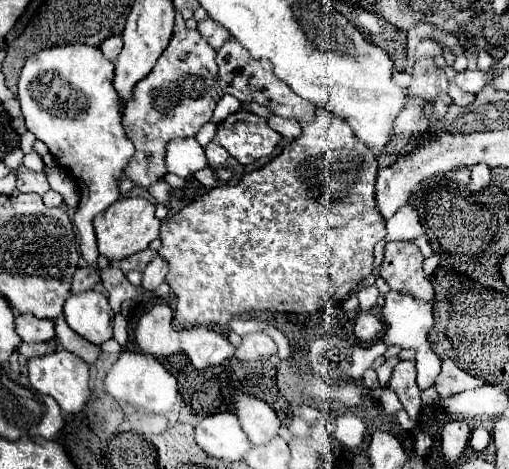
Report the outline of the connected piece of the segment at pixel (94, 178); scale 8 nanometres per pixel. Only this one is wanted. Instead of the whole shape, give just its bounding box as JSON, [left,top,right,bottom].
[19,45,135,263]

